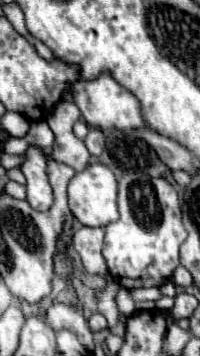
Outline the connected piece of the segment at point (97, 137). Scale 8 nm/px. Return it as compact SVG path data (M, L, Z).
M92 128L92 130L88 132L84 144L86 144L86 148L88 148L88 152L90 152L92 156L100 156L102 150L104 150L104 134L102 134L98 128Z

